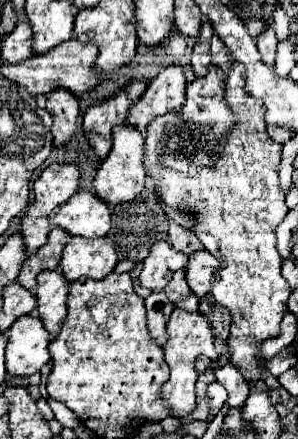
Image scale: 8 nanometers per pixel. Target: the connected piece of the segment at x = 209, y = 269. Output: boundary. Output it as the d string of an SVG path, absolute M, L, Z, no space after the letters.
M198 250L198 252L188 254L188 264L184 268L186 282L198 298L208 294L210 278L218 266L220 262L208 250Z

